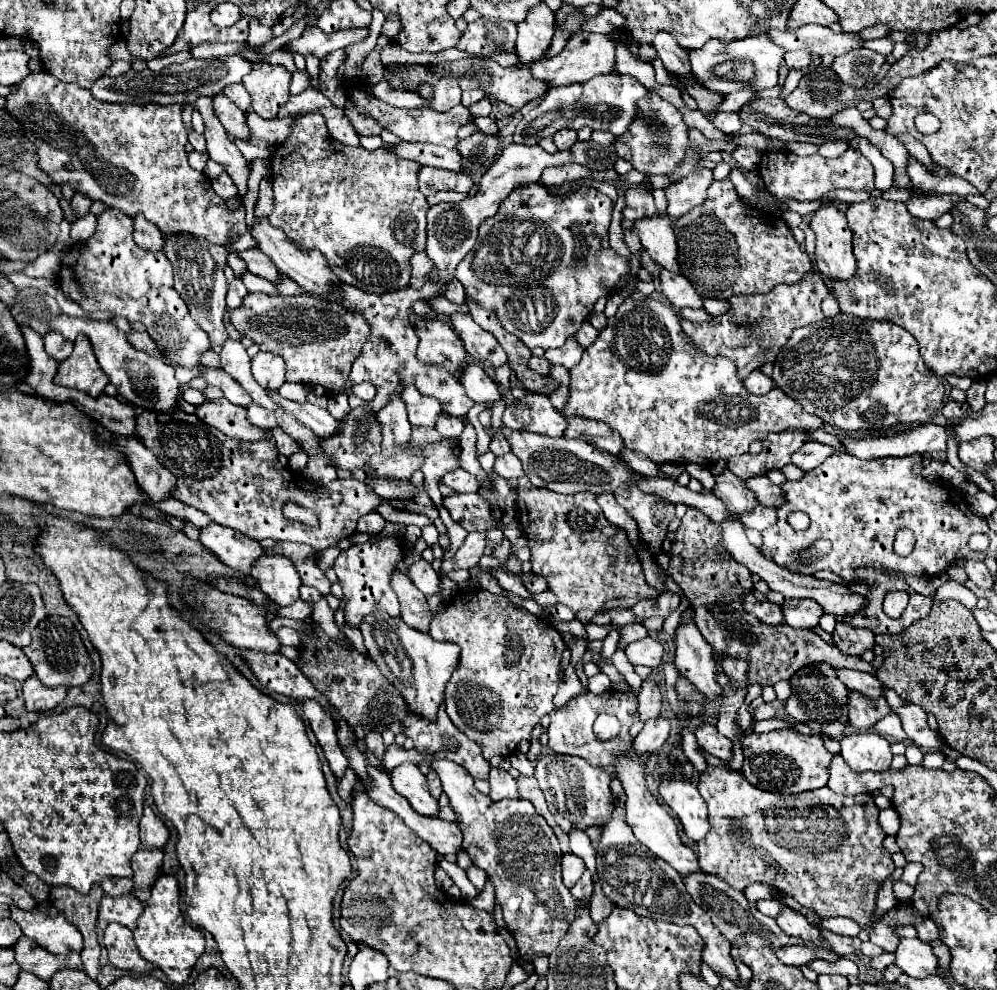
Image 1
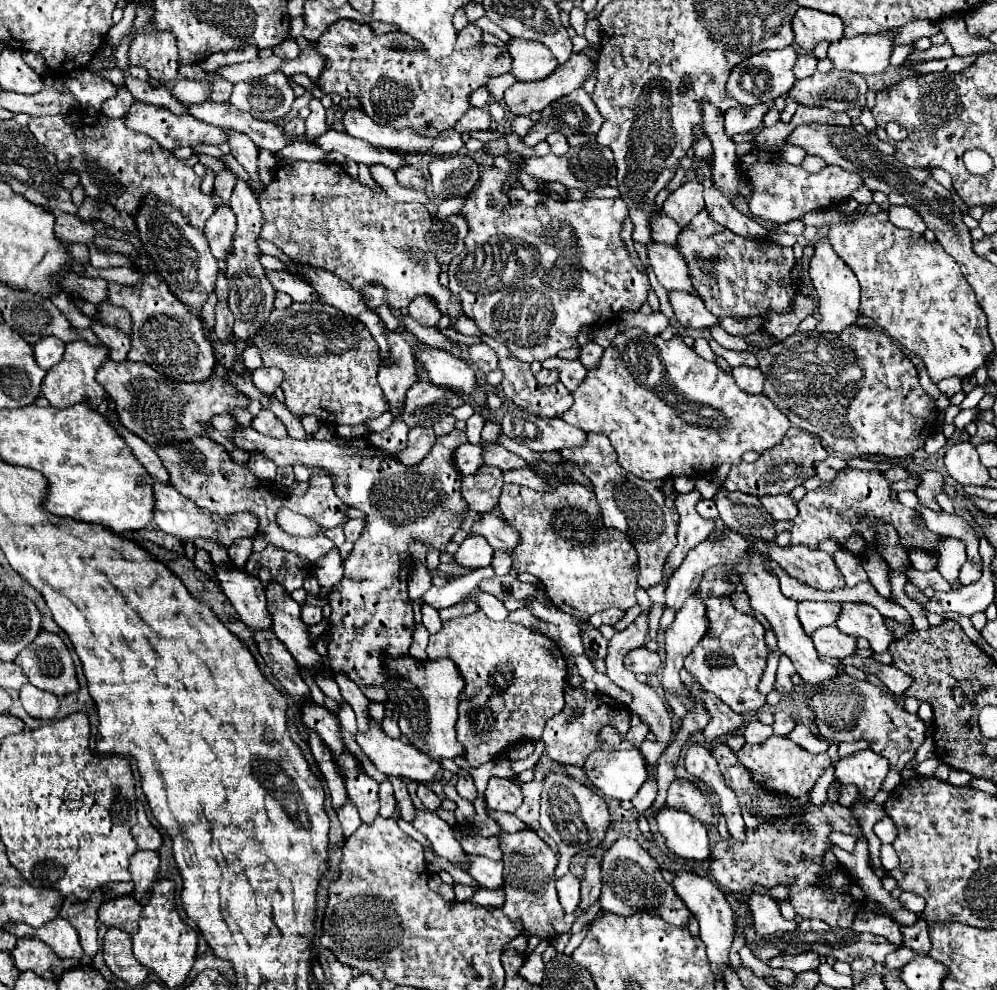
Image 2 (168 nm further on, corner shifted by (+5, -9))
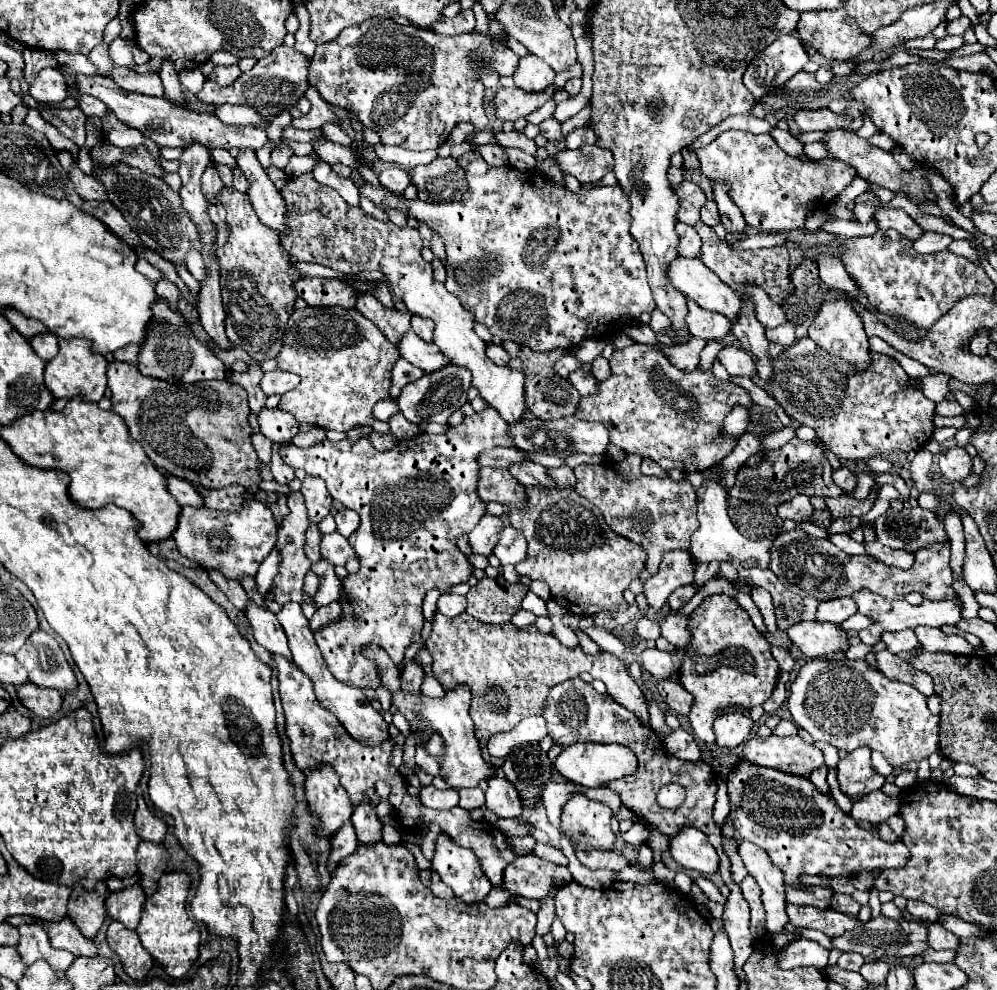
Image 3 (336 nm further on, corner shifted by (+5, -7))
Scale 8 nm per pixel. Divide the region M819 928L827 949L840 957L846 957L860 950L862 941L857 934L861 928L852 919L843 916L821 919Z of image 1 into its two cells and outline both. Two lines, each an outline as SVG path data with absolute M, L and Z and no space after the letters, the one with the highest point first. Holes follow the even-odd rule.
M843 916L821 919L819 928L847 937L857 936L861 929L859 924Z
M820 929L820 933L826 941L825 946L827 946L827 949L834 951L840 957L846 957L847 955L858 952L862 945L862 941L857 936L847 937L824 929Z

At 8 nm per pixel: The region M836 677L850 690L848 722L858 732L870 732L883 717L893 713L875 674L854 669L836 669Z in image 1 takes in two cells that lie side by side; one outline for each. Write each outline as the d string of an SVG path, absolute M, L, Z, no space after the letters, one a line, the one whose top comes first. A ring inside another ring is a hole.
M842 668L836 669L836 677L839 677L850 691L860 693L861 697L869 698L869 701L885 698L883 685L875 674Z
M850 691L848 705L848 722L858 729L858 732L870 732L871 728L883 717L893 713L886 698L869 701L860 693Z

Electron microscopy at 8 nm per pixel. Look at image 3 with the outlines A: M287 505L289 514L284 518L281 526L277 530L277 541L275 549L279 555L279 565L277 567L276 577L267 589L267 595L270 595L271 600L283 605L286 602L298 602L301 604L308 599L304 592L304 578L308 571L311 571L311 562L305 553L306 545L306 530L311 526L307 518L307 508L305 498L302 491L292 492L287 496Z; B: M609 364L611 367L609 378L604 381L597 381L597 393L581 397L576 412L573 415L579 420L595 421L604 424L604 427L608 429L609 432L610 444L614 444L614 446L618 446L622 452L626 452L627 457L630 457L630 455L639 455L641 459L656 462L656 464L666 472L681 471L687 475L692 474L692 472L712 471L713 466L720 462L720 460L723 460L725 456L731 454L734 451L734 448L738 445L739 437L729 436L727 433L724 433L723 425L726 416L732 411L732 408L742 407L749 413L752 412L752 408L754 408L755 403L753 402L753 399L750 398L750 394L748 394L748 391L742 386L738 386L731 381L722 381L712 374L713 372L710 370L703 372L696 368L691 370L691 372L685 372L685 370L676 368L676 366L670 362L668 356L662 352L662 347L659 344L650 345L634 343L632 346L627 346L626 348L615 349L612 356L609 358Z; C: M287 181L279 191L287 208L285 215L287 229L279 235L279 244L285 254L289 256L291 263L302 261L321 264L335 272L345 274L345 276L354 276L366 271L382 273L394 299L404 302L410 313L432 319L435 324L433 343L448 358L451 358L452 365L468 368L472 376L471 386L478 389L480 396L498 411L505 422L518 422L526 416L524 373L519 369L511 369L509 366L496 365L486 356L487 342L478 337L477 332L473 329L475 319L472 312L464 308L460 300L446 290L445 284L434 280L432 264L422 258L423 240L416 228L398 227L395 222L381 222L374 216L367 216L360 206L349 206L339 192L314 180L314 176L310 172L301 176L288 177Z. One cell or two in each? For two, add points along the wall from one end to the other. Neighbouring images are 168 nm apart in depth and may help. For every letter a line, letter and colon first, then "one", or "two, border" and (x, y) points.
A: one
B: one
C: one

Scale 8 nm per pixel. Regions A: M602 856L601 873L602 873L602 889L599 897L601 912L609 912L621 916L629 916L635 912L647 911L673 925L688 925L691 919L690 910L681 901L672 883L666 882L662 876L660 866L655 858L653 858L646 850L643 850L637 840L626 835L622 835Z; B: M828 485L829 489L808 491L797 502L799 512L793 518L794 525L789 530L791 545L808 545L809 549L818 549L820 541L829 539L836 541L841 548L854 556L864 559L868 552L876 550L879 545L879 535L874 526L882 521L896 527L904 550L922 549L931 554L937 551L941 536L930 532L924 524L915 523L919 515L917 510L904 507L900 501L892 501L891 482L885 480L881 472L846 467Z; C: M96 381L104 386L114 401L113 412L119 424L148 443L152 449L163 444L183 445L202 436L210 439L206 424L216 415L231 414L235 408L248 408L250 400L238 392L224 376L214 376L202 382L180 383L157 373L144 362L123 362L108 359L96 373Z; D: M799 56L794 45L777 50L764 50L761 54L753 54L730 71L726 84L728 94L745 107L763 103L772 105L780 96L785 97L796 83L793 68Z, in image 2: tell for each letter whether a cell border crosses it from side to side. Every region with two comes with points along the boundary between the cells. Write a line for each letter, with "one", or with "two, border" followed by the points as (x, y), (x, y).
A: one
B: one
C: one
D: one

